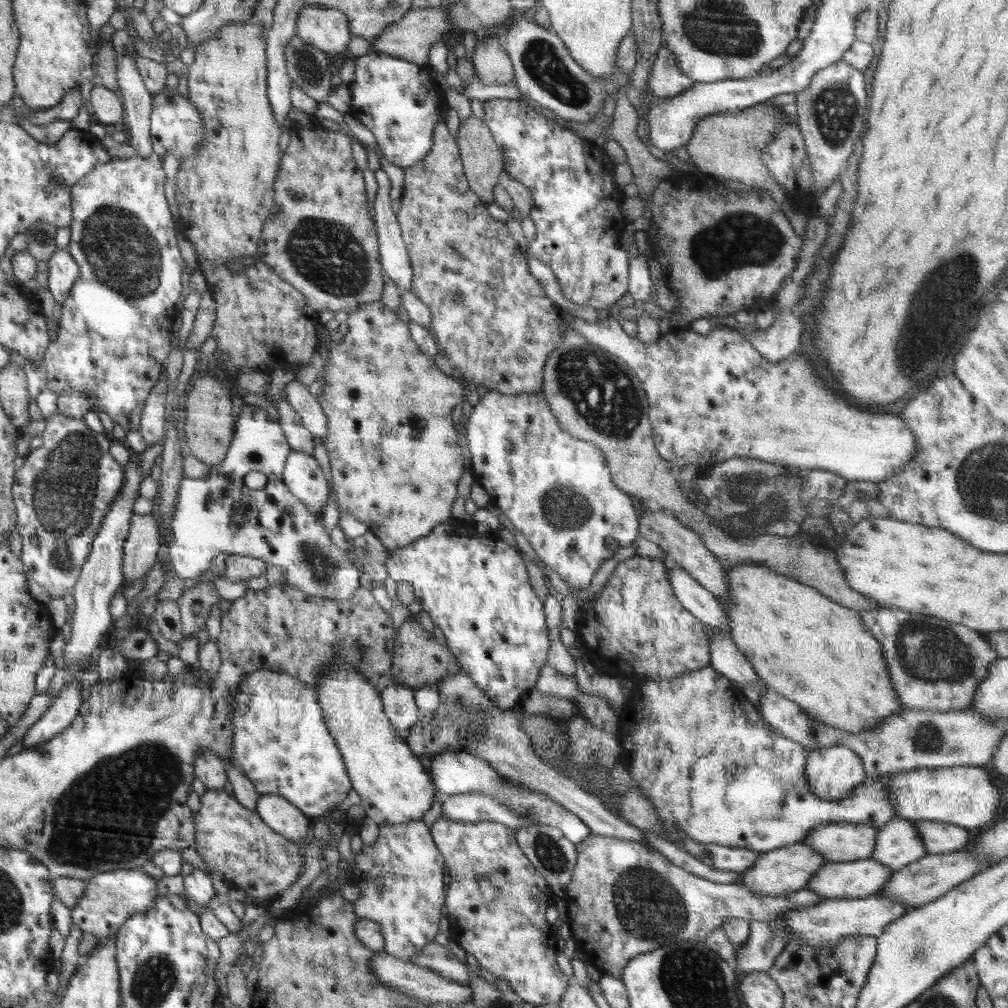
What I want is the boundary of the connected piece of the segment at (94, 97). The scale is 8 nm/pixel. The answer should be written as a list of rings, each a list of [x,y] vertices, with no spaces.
[[[96,84],[90,92],[88,107],[101,124],[115,125],[123,120],[122,100],[117,92]]]

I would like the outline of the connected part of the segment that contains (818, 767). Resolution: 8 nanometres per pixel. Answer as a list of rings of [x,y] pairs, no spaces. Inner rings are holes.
[[[835,744],[832,748],[816,748],[807,756],[805,775],[810,792],[824,800],[844,799],[867,777],[862,759],[844,744]]]

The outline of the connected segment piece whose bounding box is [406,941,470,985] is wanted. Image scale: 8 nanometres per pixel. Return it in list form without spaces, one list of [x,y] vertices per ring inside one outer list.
[[[436,941],[422,949],[412,959],[406,959],[406,962],[429,969],[439,976],[458,982],[458,984],[470,984],[469,970],[452,954],[448,947],[441,946]]]

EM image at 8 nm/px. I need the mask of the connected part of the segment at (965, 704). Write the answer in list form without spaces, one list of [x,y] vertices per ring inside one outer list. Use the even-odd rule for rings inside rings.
[[[888,607],[858,613],[881,644],[893,689],[904,709],[942,712],[968,709],[978,686],[989,675],[989,666],[999,658],[987,643],[985,633],[962,624]]]

